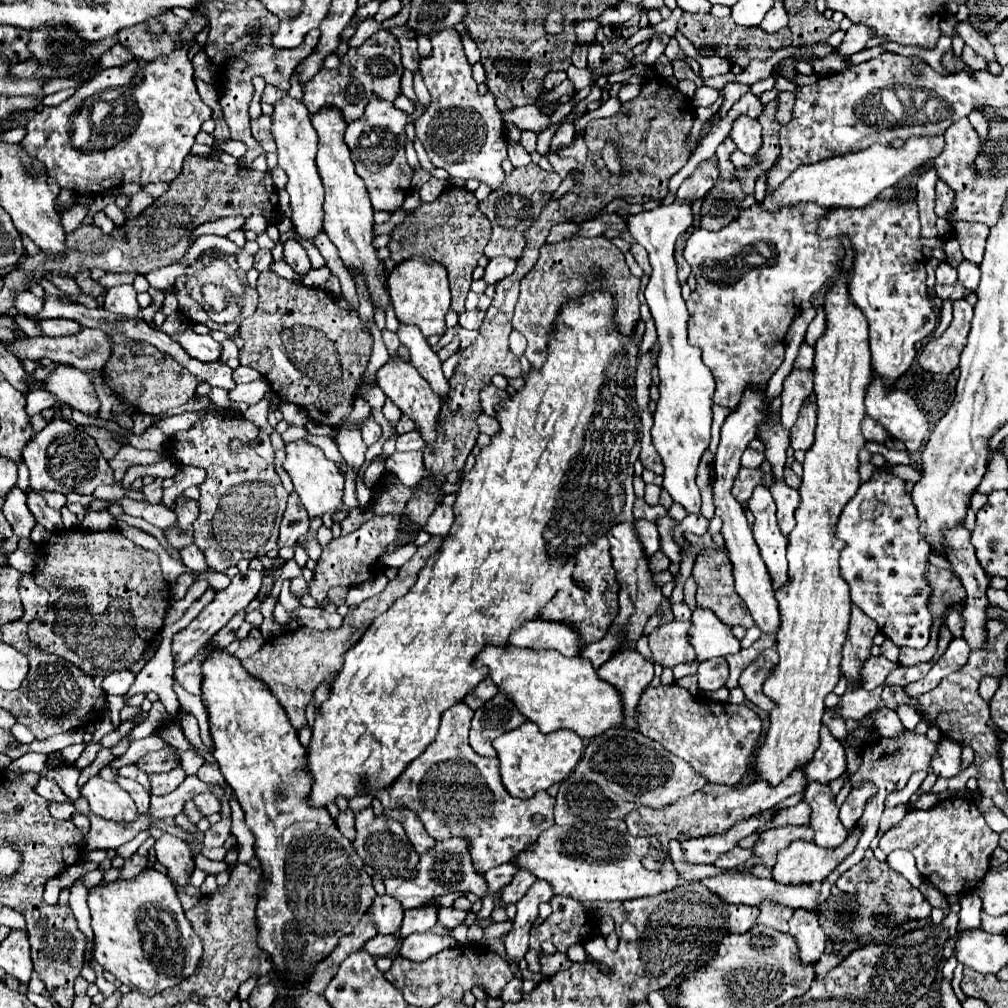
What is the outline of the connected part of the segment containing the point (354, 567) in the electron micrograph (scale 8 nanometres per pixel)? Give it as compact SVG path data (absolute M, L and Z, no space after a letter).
M374 516L372 520L364 522L356 532L348 534L348 536L340 536L340 538L334 538L322 552L318 564L316 564L316 570L314 570L314 580L312 584L308 586L310 590L310 596L318 602L322 602L328 594L330 588L334 586L356 586L356 584L362 584L364 580L368 580L374 572L374 566L380 558L380 554L384 552L384 548L396 540L396 524L400 522L400 516Z

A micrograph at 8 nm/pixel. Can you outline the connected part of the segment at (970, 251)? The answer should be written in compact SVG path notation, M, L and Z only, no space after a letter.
M956 222L954 232L960 240L962 254L966 260L980 264L986 248L986 238L988 238L988 226L982 224L972 224L972 222Z

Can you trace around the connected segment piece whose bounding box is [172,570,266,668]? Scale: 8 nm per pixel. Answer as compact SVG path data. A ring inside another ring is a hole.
M248 570L246 574L236 574L236 576L232 578L232 584L230 584L226 590L220 590L220 592L216 594L216 598L214 598L184 630L180 630L180 632L174 634L174 638L172 638L172 656L174 656L174 666L176 666L176 668L188 664L188 662L196 656L196 652L198 652L220 628L224 628L224 626L228 624L228 620L230 620L236 612L248 608L248 604L258 596L258 592L260 592L260 588L262 588L264 576L266 576L266 570Z

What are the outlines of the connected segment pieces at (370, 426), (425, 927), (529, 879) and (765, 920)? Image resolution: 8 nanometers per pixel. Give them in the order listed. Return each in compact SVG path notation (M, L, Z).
M368 420L362 426L362 440L366 442L366 446L372 446L380 436L382 436L382 428L374 420Z
M422 906L422 908L412 908L404 912L402 926L398 930L398 938L406 938L414 932L428 932L436 922L438 922L438 906Z
M518 870L516 872L516 876L512 878L512 882L502 890L502 906L506 906L506 904L510 904L510 902L518 902L526 892L528 892L528 888L532 886L536 882L536 876L532 874L532 872L528 872L528 870Z
M764 904L760 908L760 916L758 916L758 924L766 924L772 926L780 932L788 932L788 920L792 916L792 908L784 908L780 904Z

